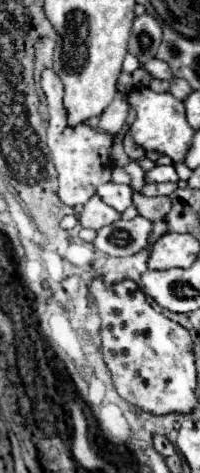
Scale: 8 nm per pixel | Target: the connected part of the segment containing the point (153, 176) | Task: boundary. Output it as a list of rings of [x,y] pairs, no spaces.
[[[155,165],[153,169],[149,169],[145,173],[145,181],[147,183],[167,183],[167,181],[177,183],[179,181],[179,175],[173,169],[173,165]]]

